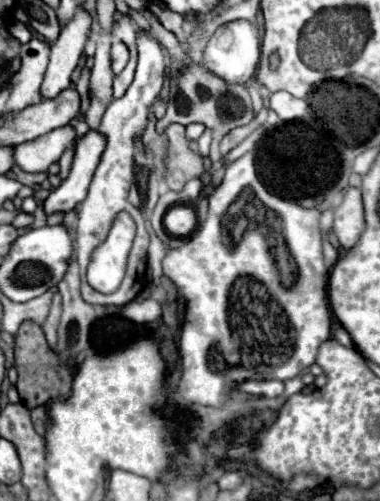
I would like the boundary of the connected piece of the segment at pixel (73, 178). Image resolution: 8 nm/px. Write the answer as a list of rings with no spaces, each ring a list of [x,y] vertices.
[[[87,130],[83,138],[79,138],[71,172],[67,180],[51,192],[51,196],[45,200],[45,212],[69,212],[77,204],[81,204],[87,196],[87,188],[91,184],[91,176],[99,164],[99,156],[103,154],[107,140],[103,140],[103,132]]]

